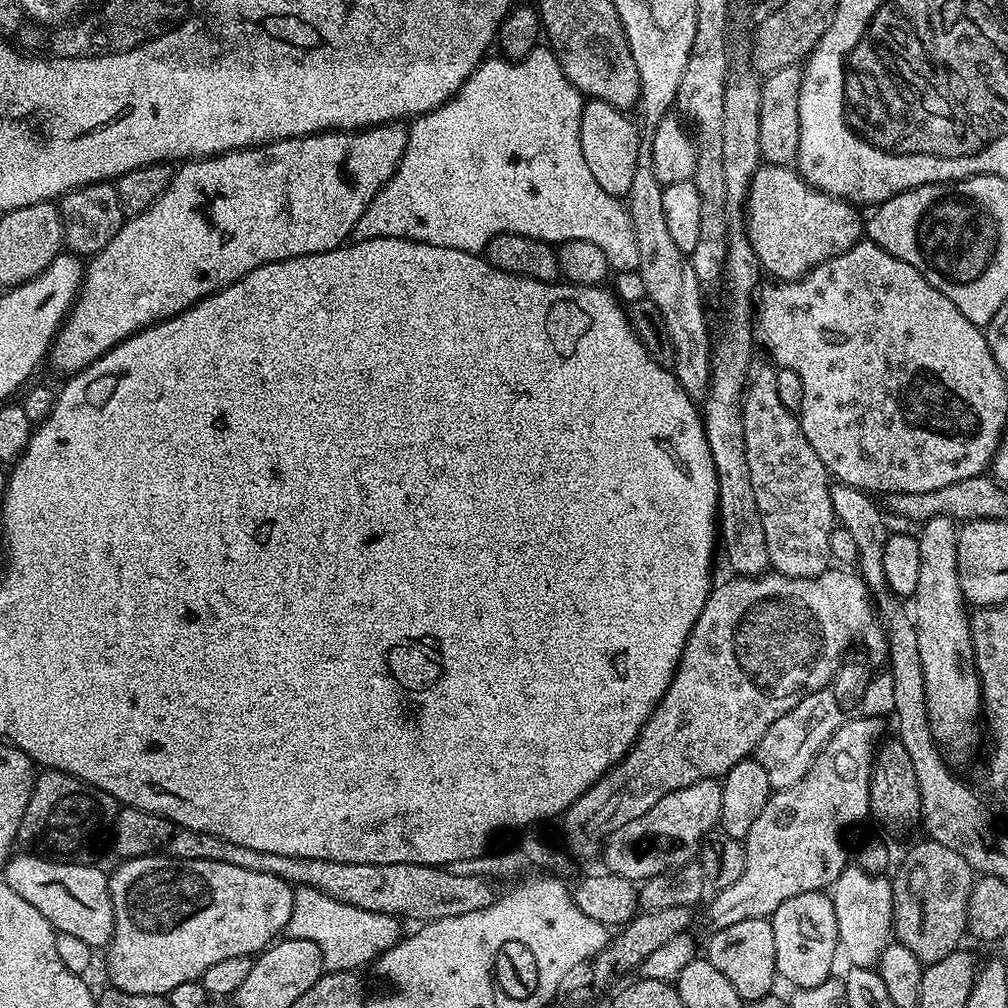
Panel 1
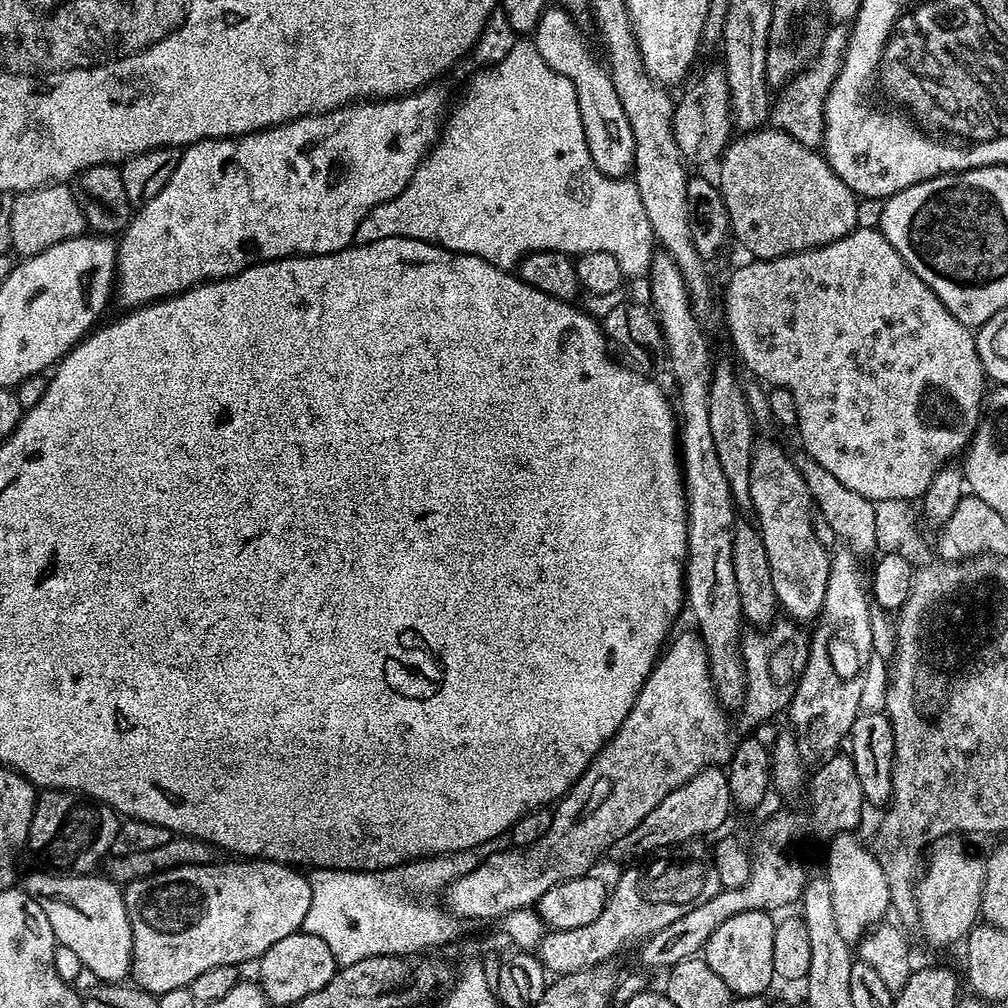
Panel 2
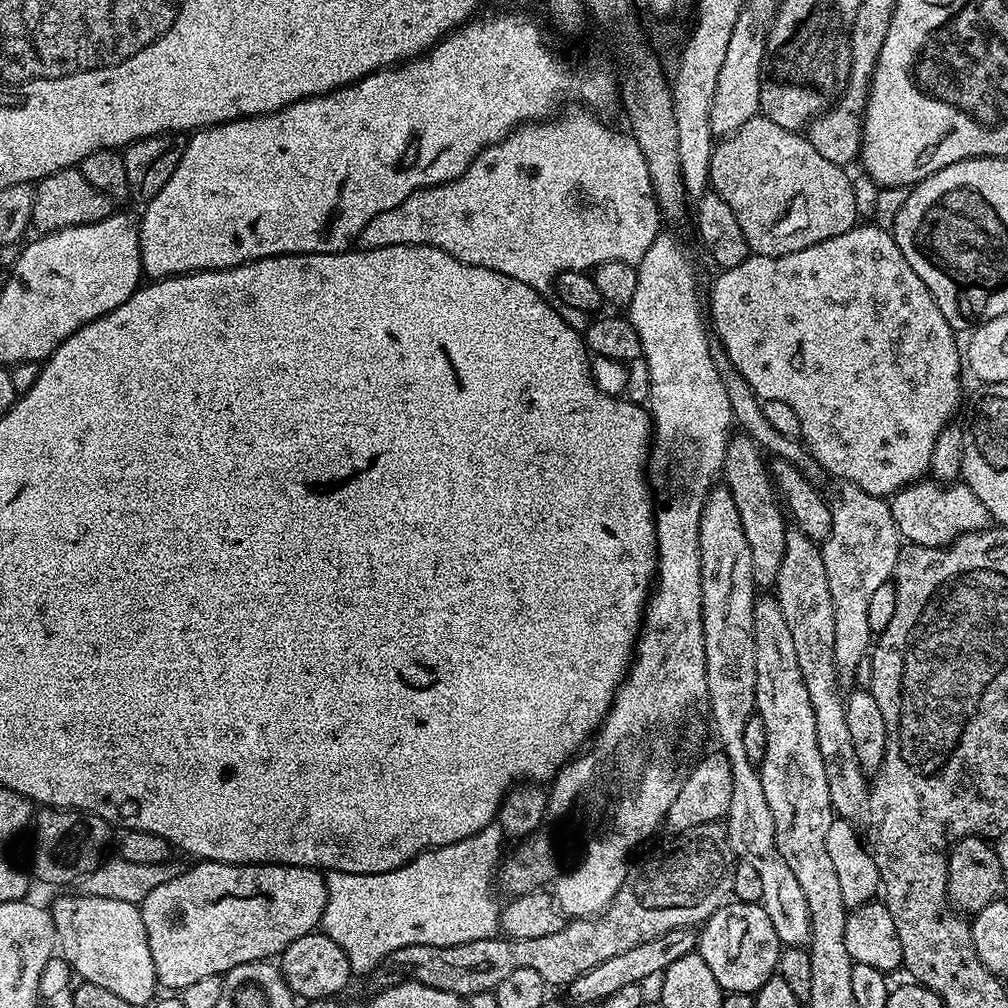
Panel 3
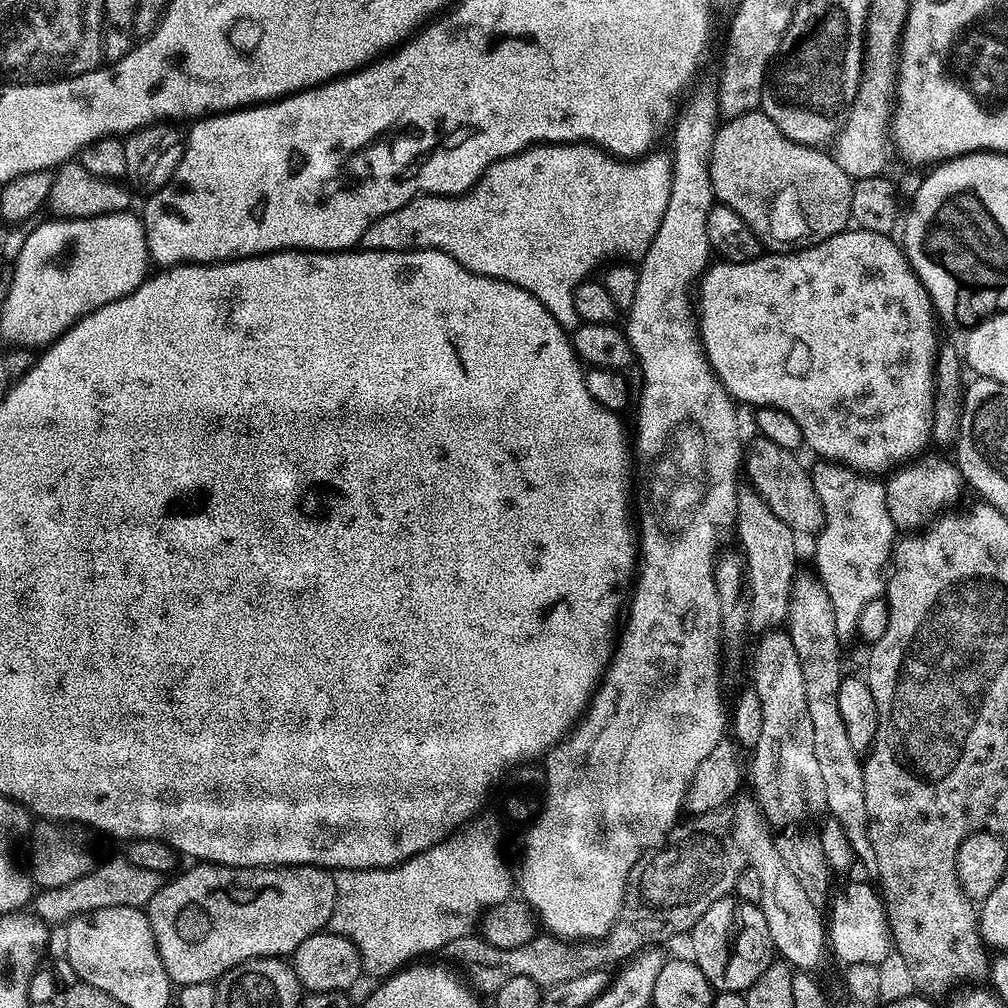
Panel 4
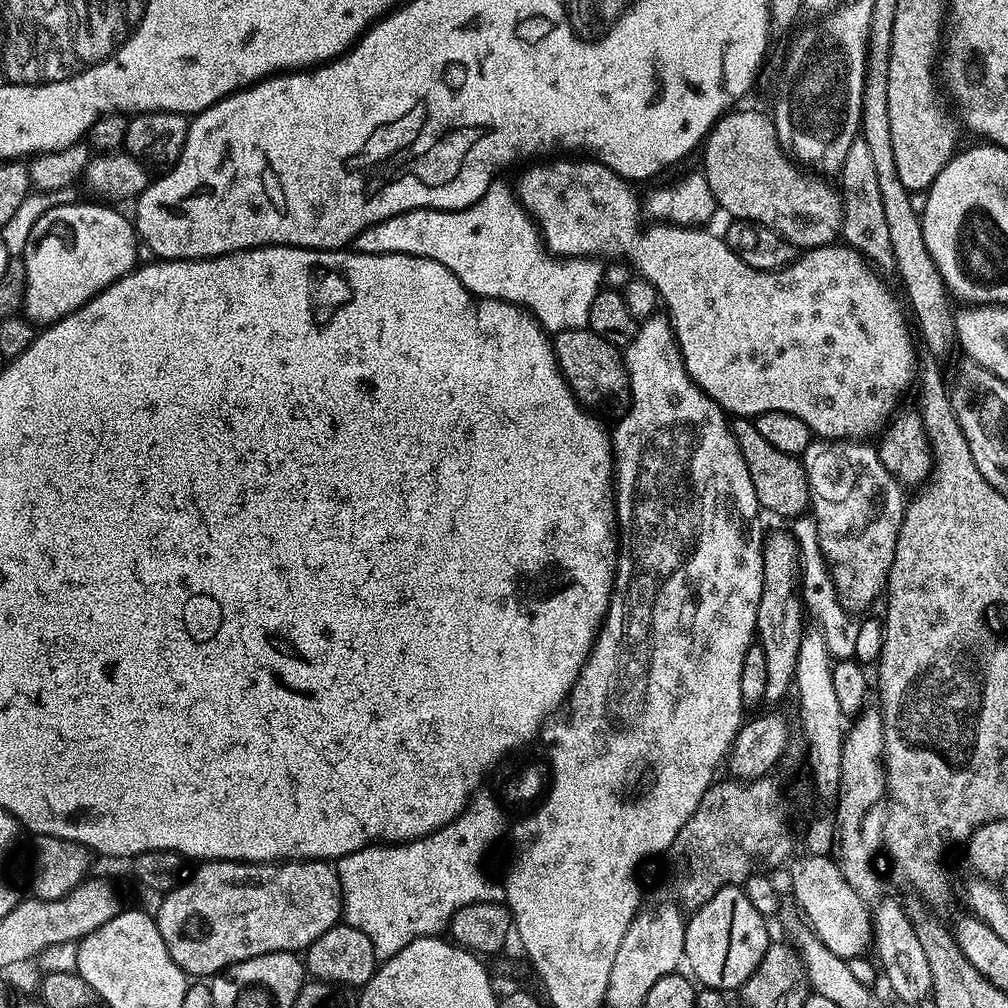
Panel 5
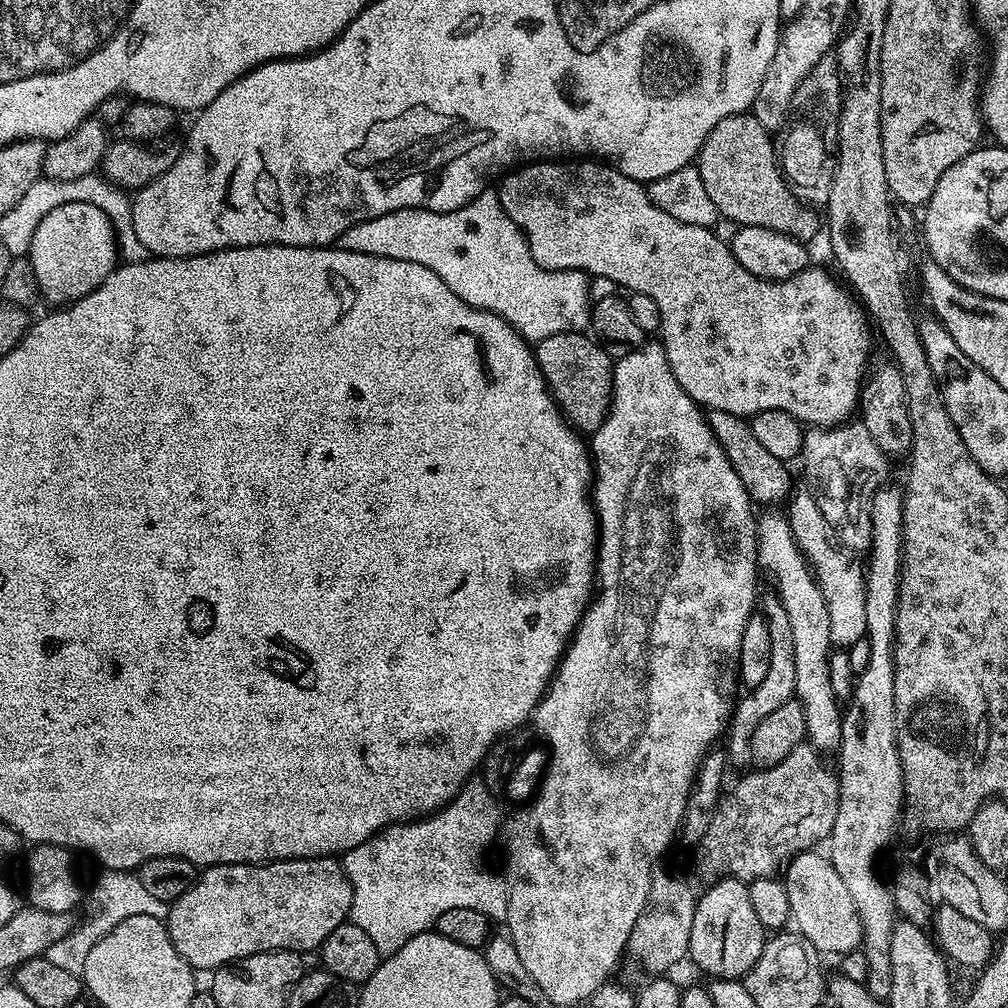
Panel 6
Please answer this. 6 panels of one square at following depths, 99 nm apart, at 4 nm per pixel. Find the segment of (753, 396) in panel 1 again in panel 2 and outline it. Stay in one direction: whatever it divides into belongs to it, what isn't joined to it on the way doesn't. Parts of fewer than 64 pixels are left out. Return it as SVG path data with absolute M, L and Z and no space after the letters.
M761 439L756 445L752 455L750 468L750 505L756 511L755 521L760 529L760 537L766 546L766 558L770 562L770 578L774 582L774 594L779 607L784 608L793 621L812 620L824 612L824 599L826 598L826 582L830 574L829 549L822 546L816 537L816 520L814 519L814 505L810 490L803 480L795 459L780 444L772 440Z

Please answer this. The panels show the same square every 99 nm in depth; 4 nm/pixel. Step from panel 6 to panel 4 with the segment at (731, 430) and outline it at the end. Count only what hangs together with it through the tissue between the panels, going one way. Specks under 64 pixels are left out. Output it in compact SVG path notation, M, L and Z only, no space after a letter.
M756 434L753 437L752 441L747 441L746 455L742 461L747 479L748 476L752 479L751 487L797 537L815 537L824 528L824 511L822 502L818 502L818 490L814 490L811 471L806 464L804 468L797 453L782 450L782 446L770 442L770 438L765 436Z

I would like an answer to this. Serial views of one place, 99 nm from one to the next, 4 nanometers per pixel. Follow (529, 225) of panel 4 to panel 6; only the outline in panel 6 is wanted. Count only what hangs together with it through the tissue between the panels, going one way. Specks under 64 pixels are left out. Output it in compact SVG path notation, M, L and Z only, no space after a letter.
M492 190L481 192L469 204L453 212L403 208L390 214L382 214L378 218L370 218L341 236L338 244L350 252L385 256L402 262L418 262L426 266L426 270L434 270L434 274L438 274L438 278L442 278L442 282L446 282L446 286L450 286L450 290L454 290L454 294L458 294L462 302L498 314L529 342L550 338L550 334L584 332L590 324L588 273L578 270L551 272L538 266L538 262L534 262L530 254L523 232L508 217L506 210L502 210L500 197Z

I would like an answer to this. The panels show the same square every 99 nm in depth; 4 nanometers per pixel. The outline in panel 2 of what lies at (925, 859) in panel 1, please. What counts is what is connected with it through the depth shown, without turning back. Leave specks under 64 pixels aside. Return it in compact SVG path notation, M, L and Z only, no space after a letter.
M953 834L932 841L926 867L914 885L920 915L918 928L936 948L959 945L981 919L982 888L986 882L984 860L971 856L964 840L963 835Z

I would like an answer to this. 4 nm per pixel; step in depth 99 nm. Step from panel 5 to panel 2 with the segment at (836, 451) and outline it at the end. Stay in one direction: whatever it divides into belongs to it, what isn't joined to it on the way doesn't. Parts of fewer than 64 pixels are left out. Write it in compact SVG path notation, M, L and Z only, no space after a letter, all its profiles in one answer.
M849 550L843 552L837 551L831 557L832 565L830 566L830 574L826 582L826 598L824 599L824 626L820 630L820 637L813 639L810 644L808 654L808 665L804 668L792 694L792 702L786 709L786 716L792 719L794 735L802 749L803 755L827 757L829 754L835 753L840 743L845 743L848 731L851 730L856 717L860 715L861 709L859 704L860 683L859 679L844 680L844 676L840 673L838 665L832 661L832 652L828 649L828 640L832 640L837 636L840 640L845 640L848 644L865 644L871 645L871 616L873 609L870 607L870 592L866 587L866 568L862 565L861 557Z

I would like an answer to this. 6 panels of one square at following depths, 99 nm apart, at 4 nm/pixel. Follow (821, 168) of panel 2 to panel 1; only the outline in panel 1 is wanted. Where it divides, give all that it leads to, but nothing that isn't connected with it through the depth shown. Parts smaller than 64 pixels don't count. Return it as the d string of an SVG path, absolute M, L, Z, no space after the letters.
M761 163L760 166L756 169L756 172L752 175L752 180L749 182L748 186L748 199L744 201L744 233L748 236L748 241L750 242L750 246L754 250L754 254L756 255L756 259L760 261L760 267L763 269L765 273L768 272L769 277L775 278L777 281L781 280L797 280L799 276L806 275L807 272L811 270L811 268L816 268L822 262L826 262L830 258L834 258L838 254L846 254L853 248L856 244L859 244L862 237L866 232L866 224L862 219L860 220L860 216L855 207L849 204L846 200L839 200L836 196L831 196L830 194L826 194L825 192L820 192L816 188L812 187L812 185L807 184L804 181L803 176L800 175L799 172L796 171L795 167L792 166L782 166L776 164L768 164Z

